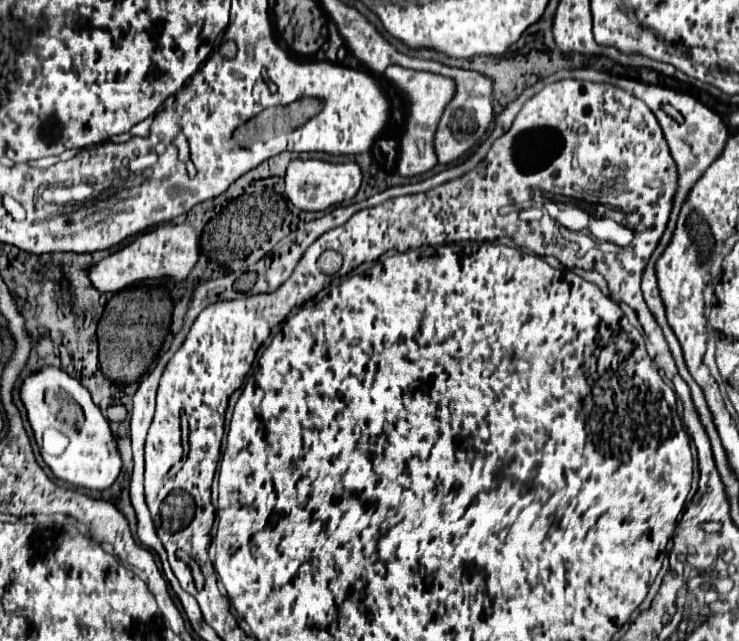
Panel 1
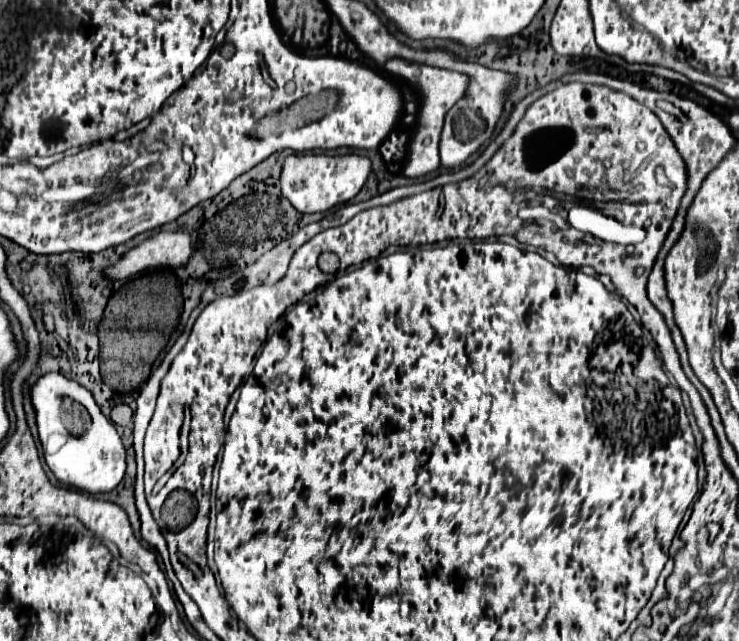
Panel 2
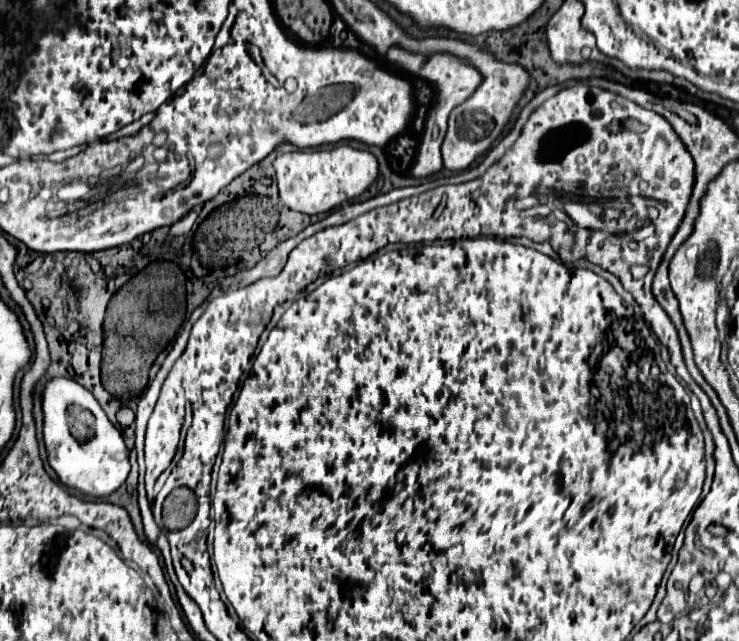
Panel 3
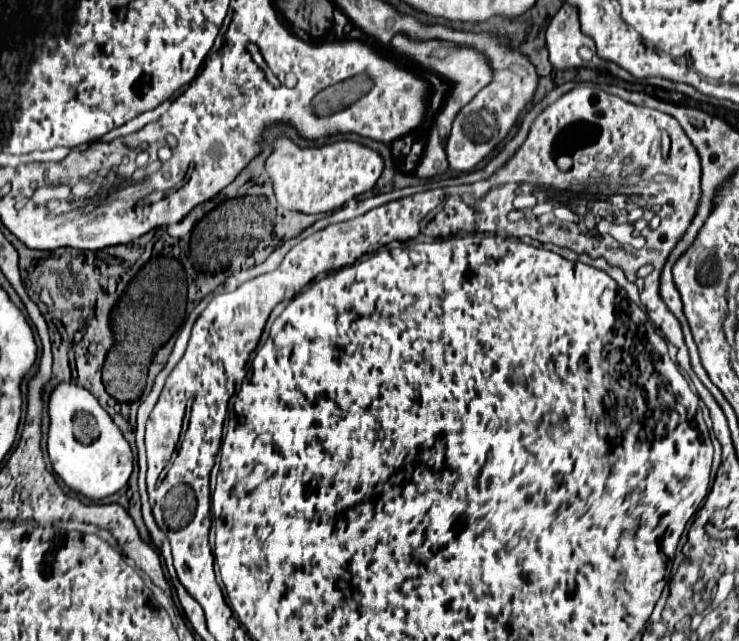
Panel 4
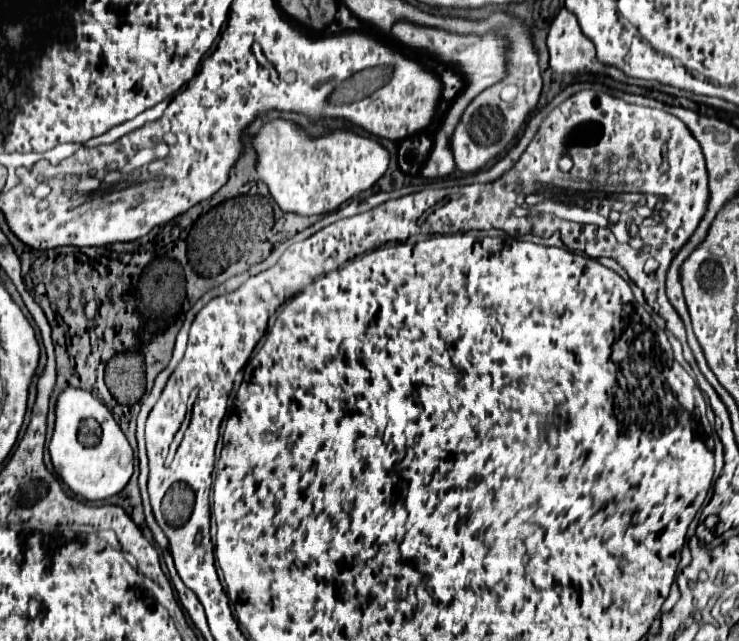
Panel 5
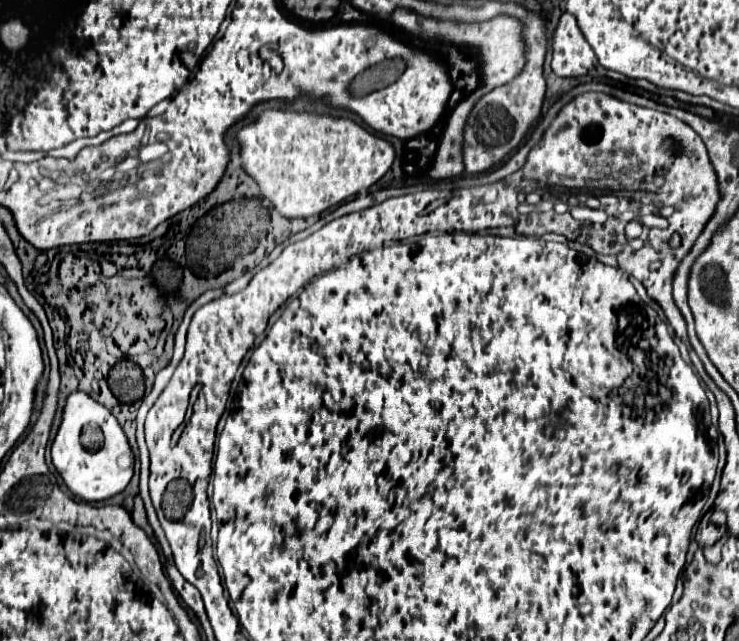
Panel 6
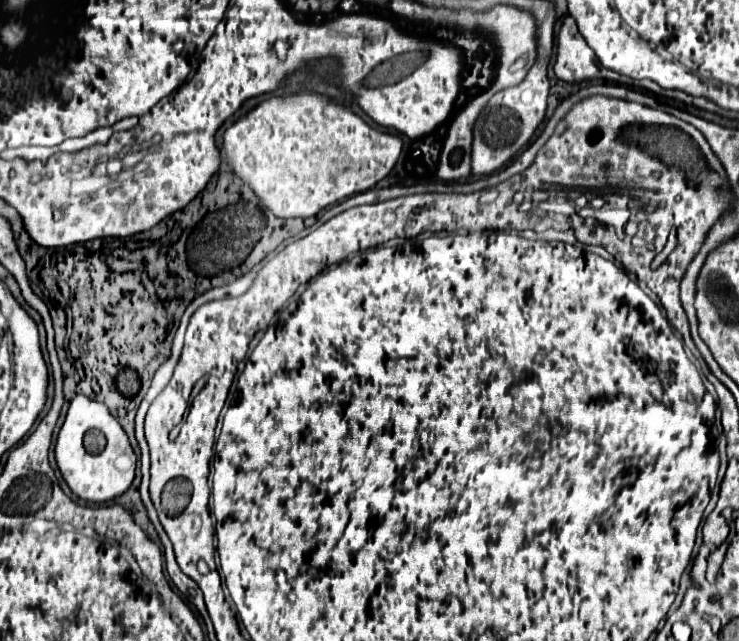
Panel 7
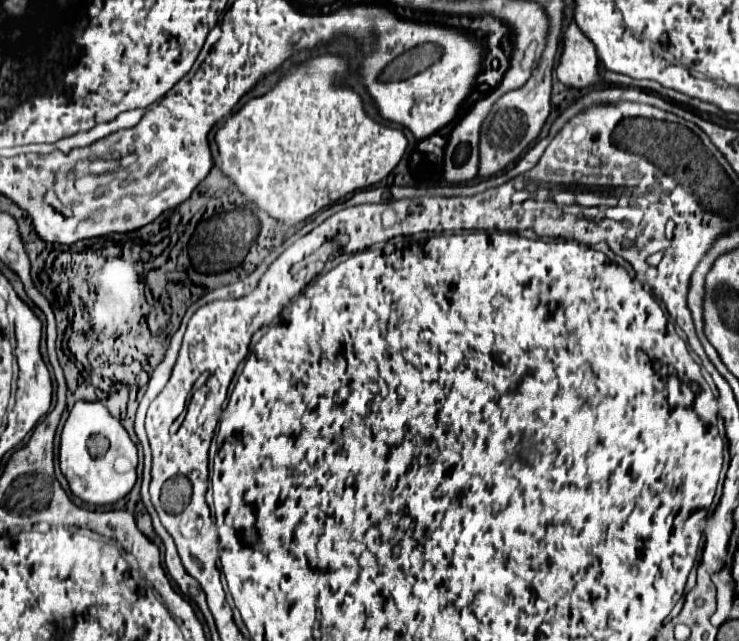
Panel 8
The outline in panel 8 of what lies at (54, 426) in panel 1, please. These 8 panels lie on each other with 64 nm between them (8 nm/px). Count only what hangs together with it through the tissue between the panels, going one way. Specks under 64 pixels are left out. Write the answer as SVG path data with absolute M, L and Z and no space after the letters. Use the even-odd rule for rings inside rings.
M76 402L74 404L74 408L70 410L70 416L64 424L64 430L62 430L58 460L60 460L60 468L62 468L65 478L70 482L69 487L71 492L74 492L73 496L89 505L113 505L120 498L124 498L132 490L132 486L136 484L136 464L138 464L136 444L130 440L124 426L116 418L112 418L110 412L100 402ZM90 450L106 450L106 452L100 458L92 458ZM74 474L78 474L82 480L74 480L72 478Z

